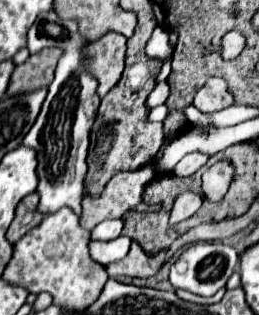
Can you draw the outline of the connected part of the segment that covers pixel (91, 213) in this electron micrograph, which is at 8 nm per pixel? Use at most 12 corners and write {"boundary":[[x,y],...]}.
{"boundary":[[154,167],[116,173],[99,197],[86,195],[80,225],[92,229],[140,203]]}

